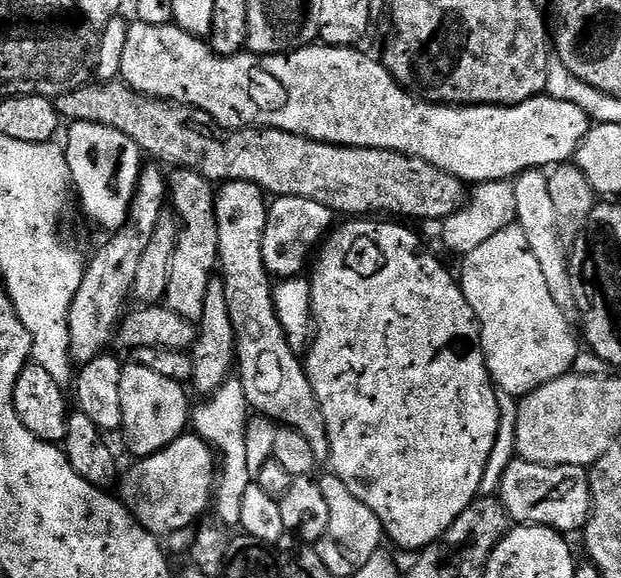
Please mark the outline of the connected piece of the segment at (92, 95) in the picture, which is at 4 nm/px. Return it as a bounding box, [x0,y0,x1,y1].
[56,81,467,221]

